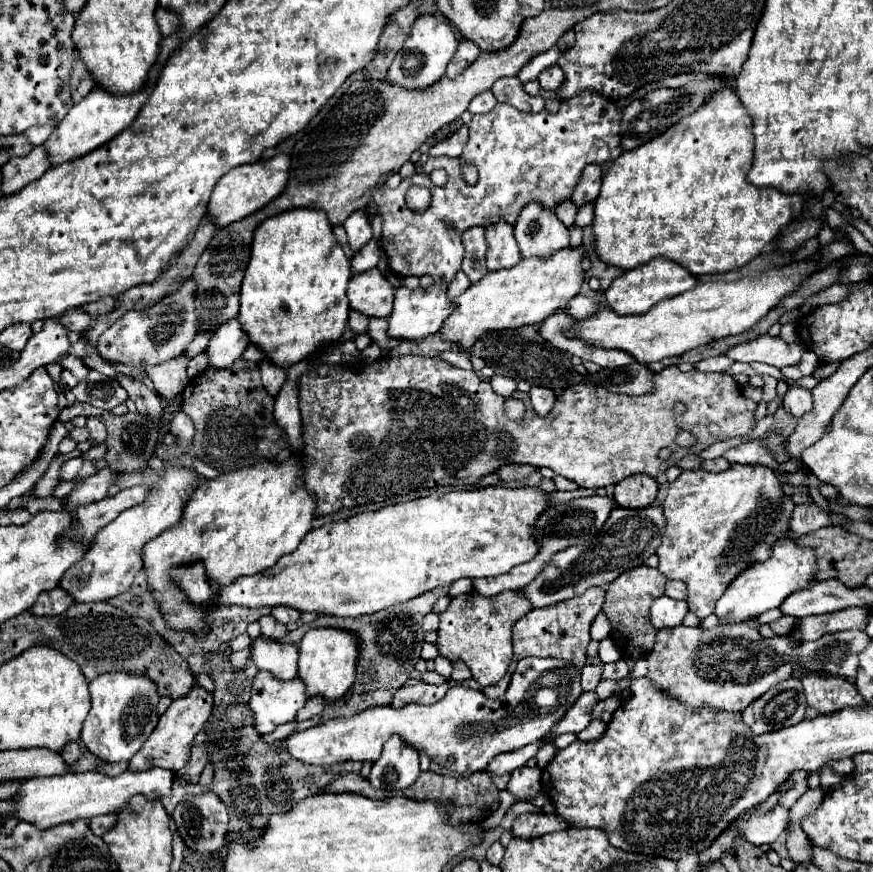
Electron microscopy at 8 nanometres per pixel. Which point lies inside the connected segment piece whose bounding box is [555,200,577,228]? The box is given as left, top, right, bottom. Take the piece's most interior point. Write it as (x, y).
(566, 213)

